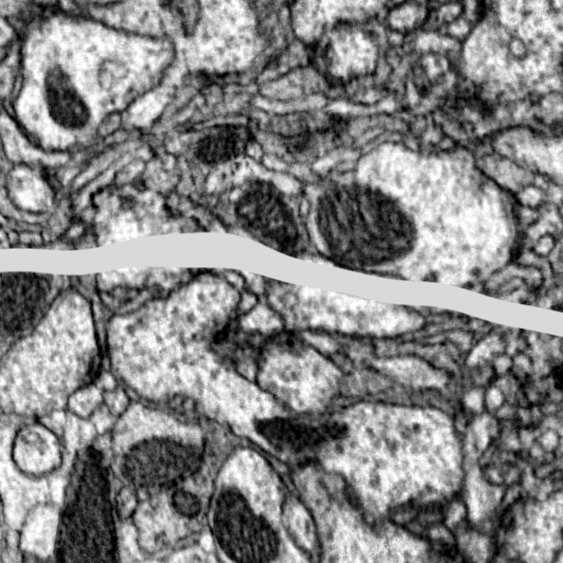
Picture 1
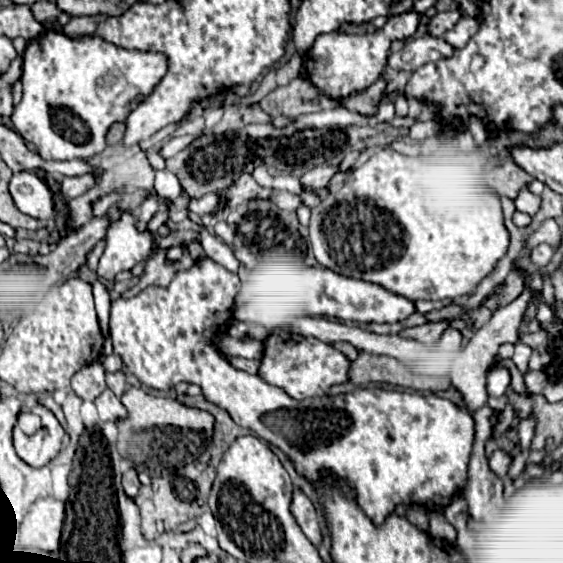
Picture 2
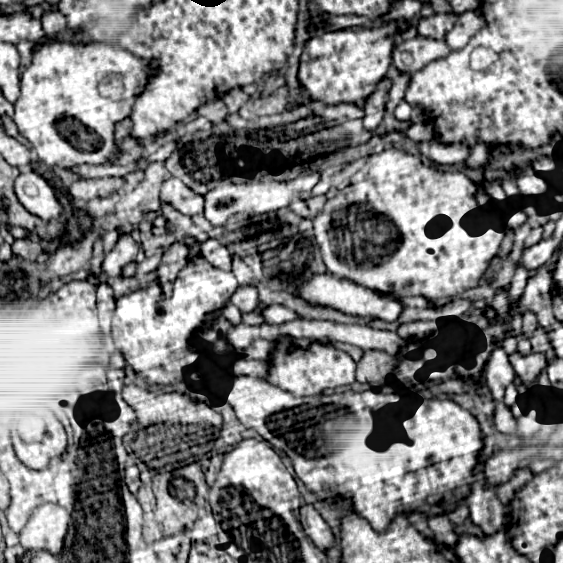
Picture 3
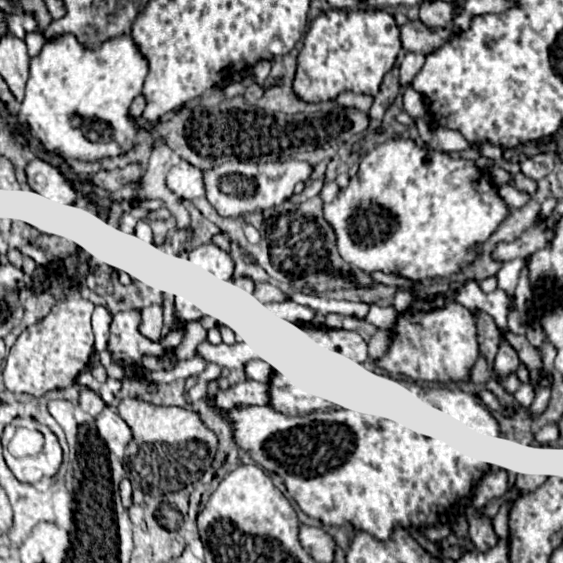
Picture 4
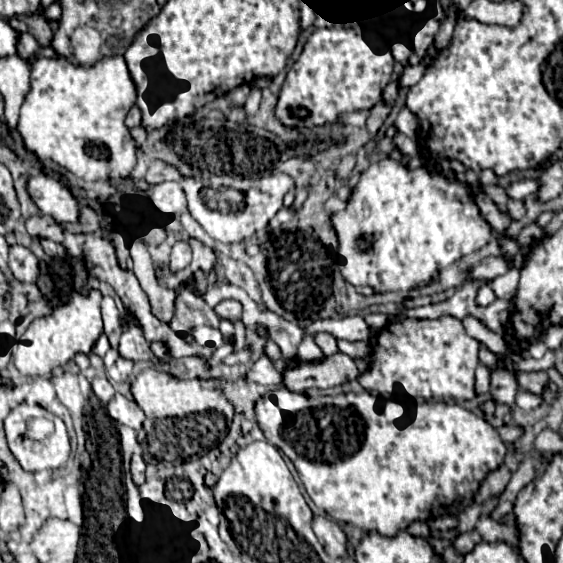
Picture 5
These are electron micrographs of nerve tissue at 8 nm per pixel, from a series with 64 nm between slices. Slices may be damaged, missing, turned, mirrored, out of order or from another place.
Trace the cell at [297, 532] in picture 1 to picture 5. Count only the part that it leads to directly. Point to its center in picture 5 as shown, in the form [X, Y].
[333, 541]

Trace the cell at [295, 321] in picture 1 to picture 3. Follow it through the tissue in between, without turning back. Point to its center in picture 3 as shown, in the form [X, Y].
[323, 290]

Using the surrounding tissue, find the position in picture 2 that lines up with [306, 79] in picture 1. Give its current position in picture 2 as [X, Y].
[305, 91]

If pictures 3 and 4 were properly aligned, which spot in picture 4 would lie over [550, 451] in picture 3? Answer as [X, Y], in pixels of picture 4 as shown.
[555, 440]

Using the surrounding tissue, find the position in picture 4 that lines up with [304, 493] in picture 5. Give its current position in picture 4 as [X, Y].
[297, 509]

